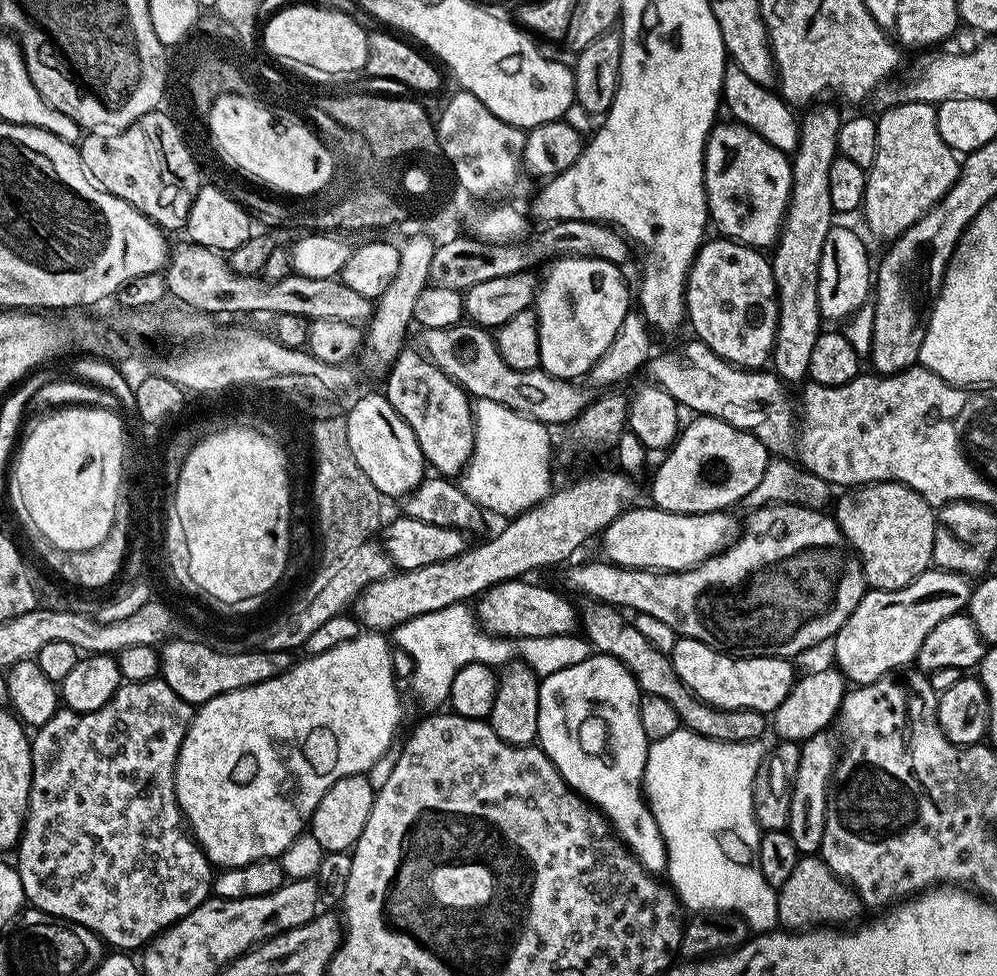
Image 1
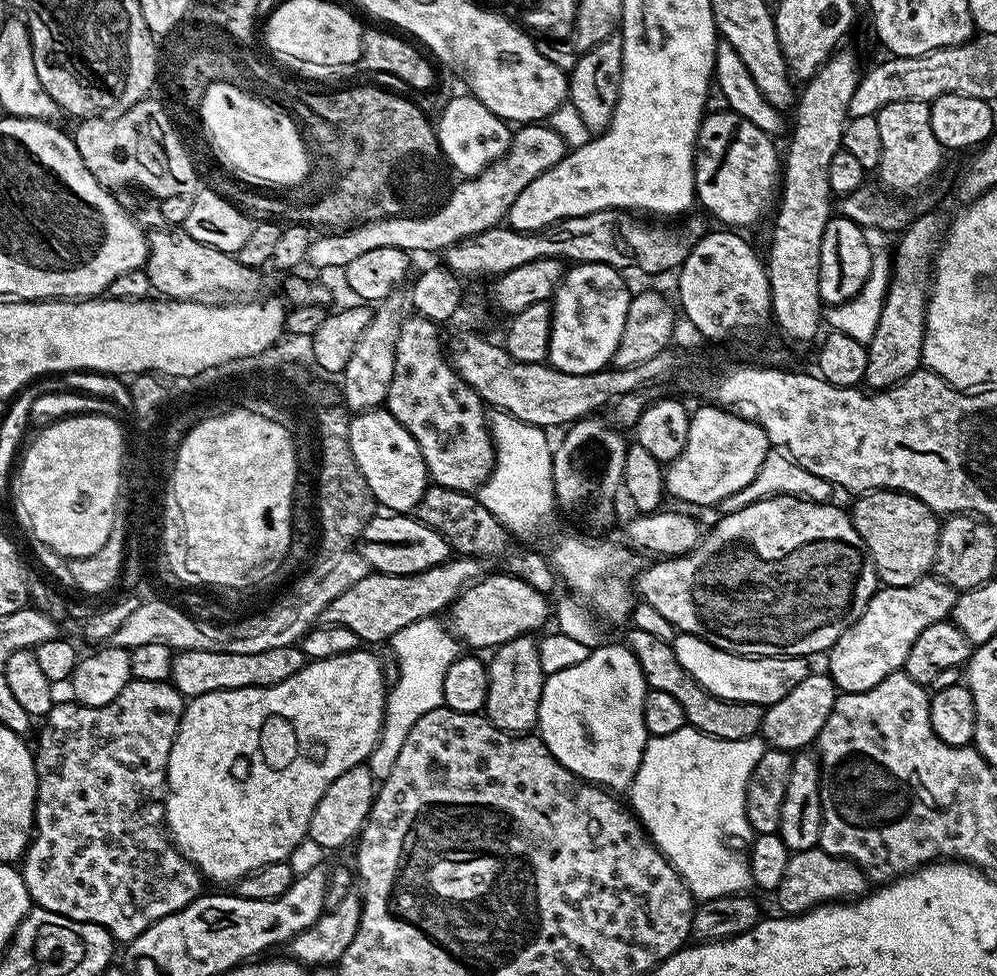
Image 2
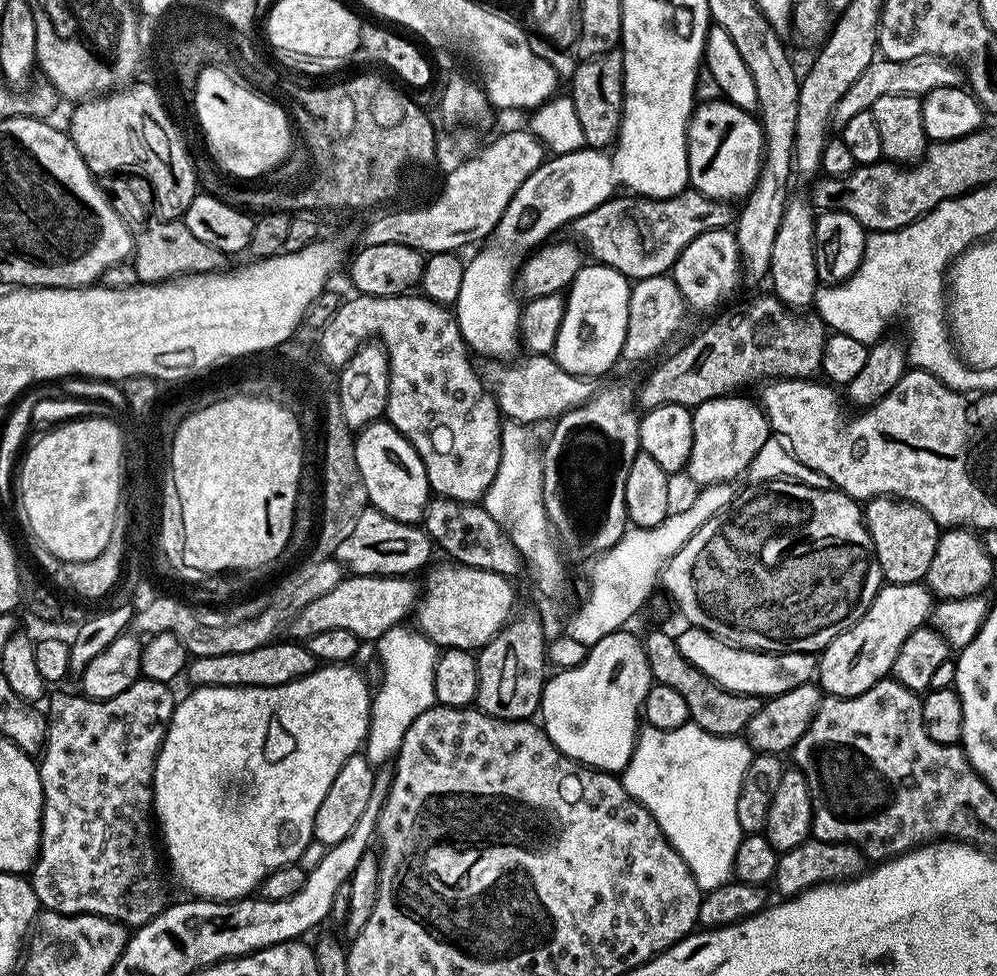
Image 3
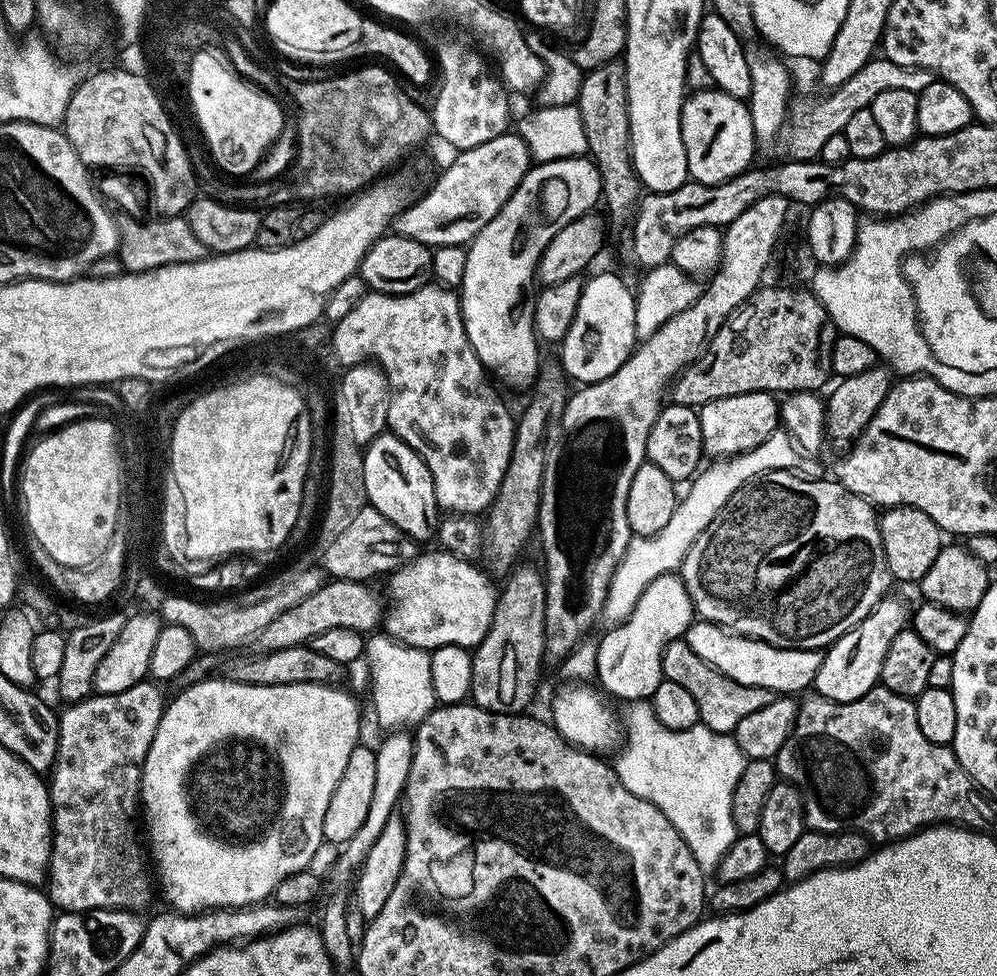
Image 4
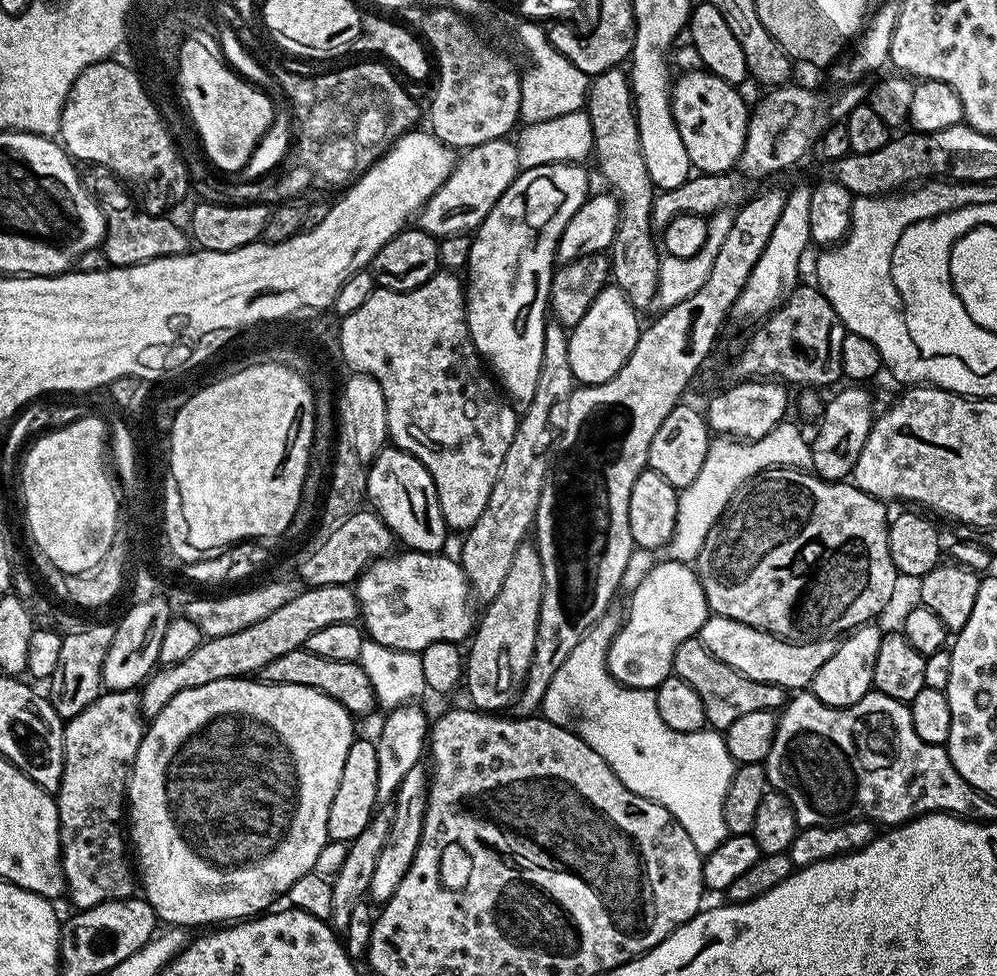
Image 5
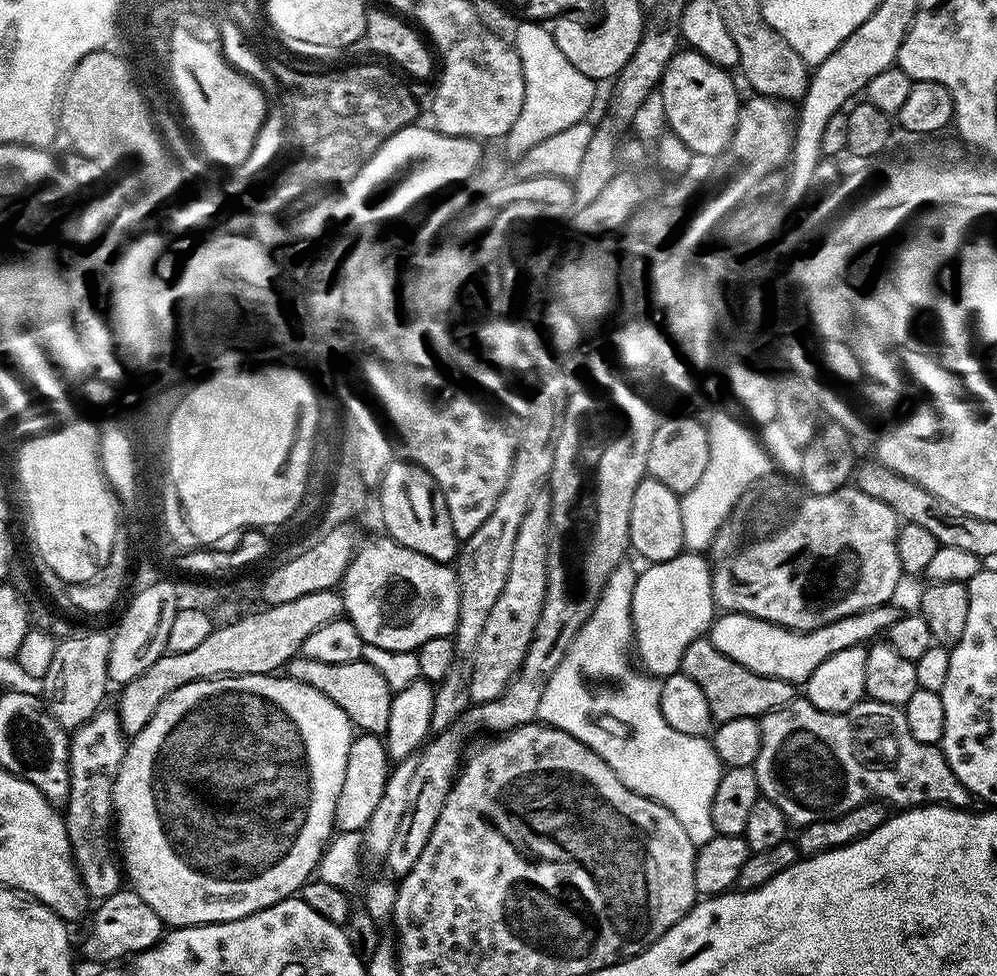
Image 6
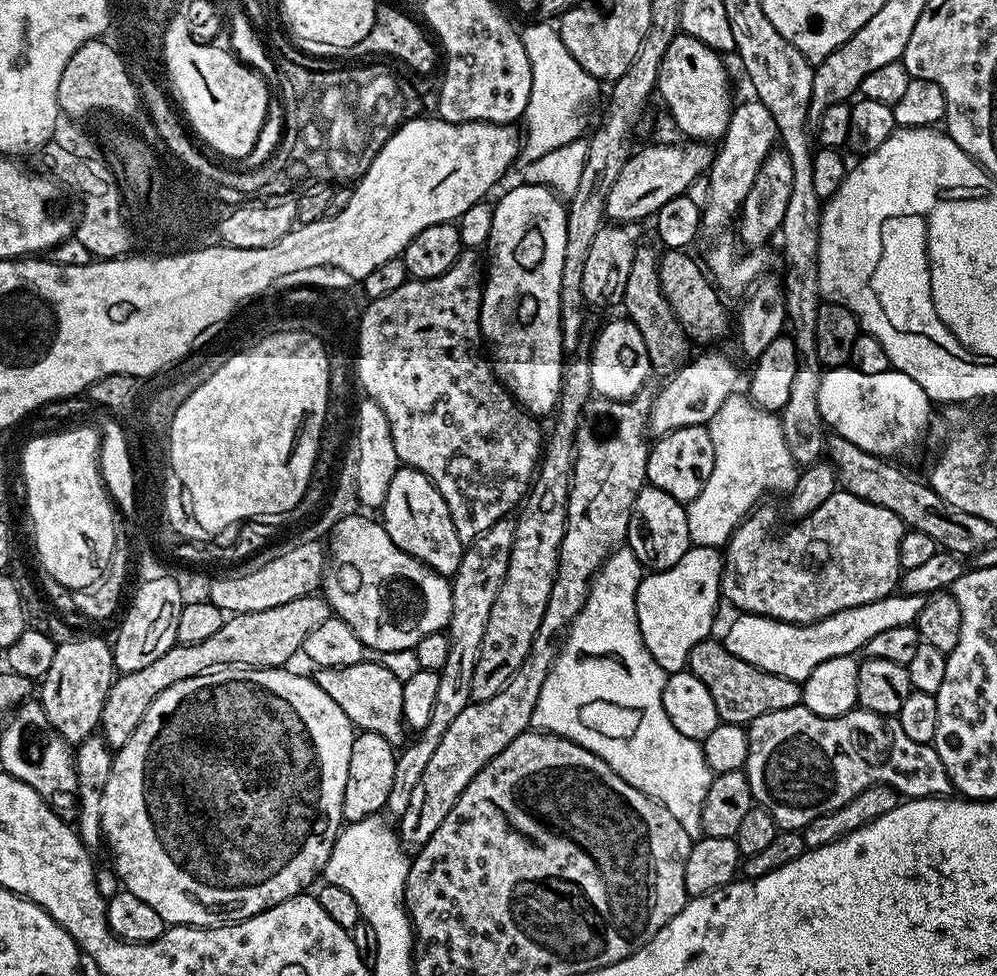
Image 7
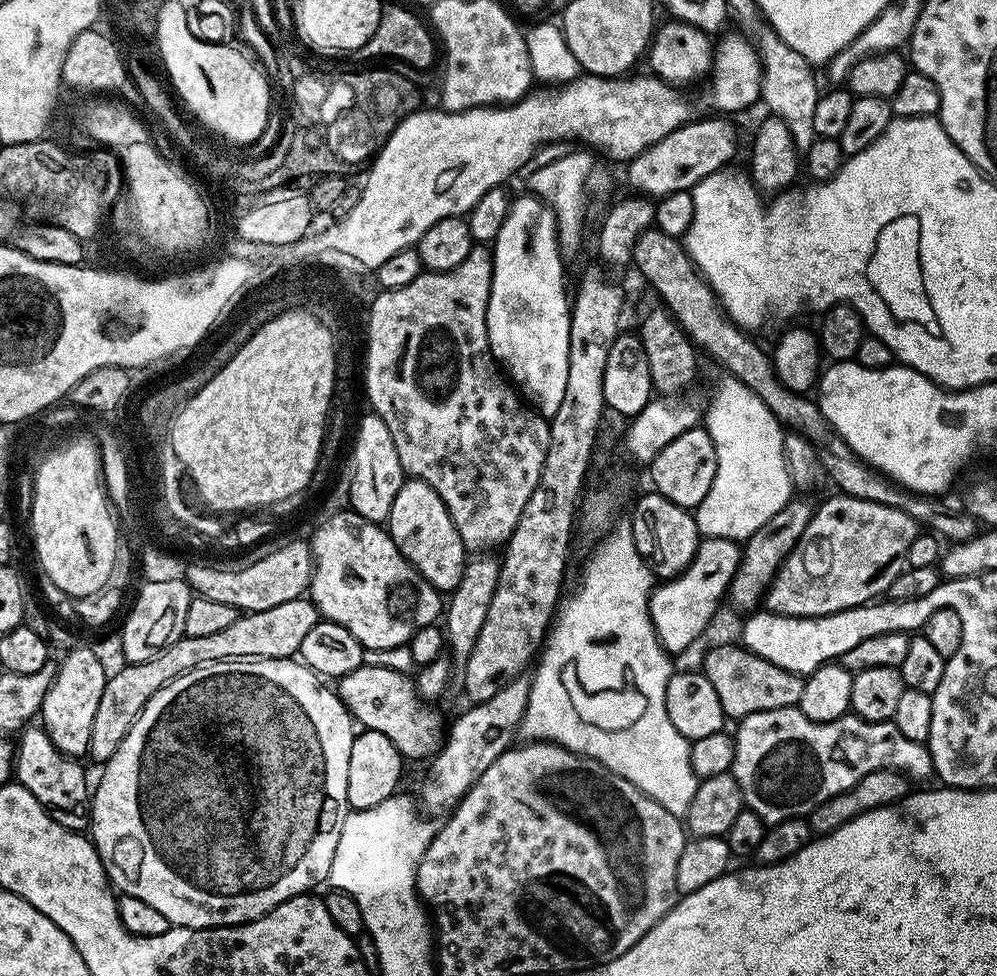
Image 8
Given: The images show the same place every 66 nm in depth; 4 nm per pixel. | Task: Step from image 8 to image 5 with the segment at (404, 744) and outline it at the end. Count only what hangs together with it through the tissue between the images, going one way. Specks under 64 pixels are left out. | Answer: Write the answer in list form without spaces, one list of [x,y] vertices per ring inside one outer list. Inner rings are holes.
[[[307,646],[298,650],[290,650],[290,654],[282,654],[282,658],[274,658],[258,674],[265,684],[293,684],[294,686],[310,686],[330,698],[334,698],[353,717],[360,718],[374,708],[372,686],[366,674],[357,662],[334,662],[330,658],[318,658]]]

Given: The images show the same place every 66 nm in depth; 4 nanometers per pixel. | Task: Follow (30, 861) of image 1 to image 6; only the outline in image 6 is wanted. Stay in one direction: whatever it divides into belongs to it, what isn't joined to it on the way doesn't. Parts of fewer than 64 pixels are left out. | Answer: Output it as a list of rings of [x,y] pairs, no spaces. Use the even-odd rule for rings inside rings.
[[[108,706],[101,707],[84,725],[75,729],[68,742],[70,794],[66,801],[68,812],[63,813],[64,825],[70,838],[72,856],[76,859],[76,869],[80,871],[80,881],[96,902],[110,898],[110,894],[122,888],[122,864],[114,851],[112,787],[125,751],[124,727],[120,725],[115,710]]]

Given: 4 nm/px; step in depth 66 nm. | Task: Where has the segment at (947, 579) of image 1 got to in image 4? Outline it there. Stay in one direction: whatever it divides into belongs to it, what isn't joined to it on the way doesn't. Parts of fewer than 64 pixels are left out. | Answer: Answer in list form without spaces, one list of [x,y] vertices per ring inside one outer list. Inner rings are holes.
[[[885,598],[876,609],[858,626],[854,626],[846,634],[842,634],[824,652],[824,661],[816,675],[815,691],[819,695],[839,704],[854,702],[862,698],[871,688],[880,684],[882,662],[886,662],[886,652],[890,650],[890,642],[909,623],[909,609],[904,609],[900,600]]]

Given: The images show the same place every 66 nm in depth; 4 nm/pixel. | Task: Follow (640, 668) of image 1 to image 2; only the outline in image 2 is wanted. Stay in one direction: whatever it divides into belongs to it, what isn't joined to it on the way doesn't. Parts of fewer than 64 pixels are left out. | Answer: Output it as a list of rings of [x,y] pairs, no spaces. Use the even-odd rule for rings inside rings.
[[[644,628],[630,629],[626,643],[642,666],[642,674],[649,689],[662,690],[673,696],[682,706],[685,721],[691,727],[719,740],[741,740],[759,733],[765,705],[723,700],[710,694],[702,685],[694,682],[694,678],[690,678],[690,674],[686,674],[686,670],[682,670],[671,643],[667,639],[664,641],[662,637],[655,636],[652,632],[647,632]]]

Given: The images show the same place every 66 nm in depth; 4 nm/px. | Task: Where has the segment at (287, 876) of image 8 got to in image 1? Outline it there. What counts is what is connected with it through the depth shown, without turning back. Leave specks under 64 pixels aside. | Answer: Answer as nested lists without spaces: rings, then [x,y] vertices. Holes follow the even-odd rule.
[[[361,634],[350,642],[342,642],[342,646],[334,646],[334,650],[326,650],[326,654],[301,659],[301,664],[300,661],[293,663],[287,672],[258,686],[227,692],[199,705],[176,759],[176,801],[180,803],[180,811],[191,835],[195,836],[200,849],[208,855],[208,861],[217,869],[245,868],[258,860],[282,857],[305,831],[306,813],[310,814],[316,809],[322,794],[326,794],[326,790],[330,790],[334,782],[347,776],[366,774],[379,760],[389,755],[388,747],[400,728],[400,692],[396,689],[396,672],[392,669],[391,651],[393,649],[387,635]]]

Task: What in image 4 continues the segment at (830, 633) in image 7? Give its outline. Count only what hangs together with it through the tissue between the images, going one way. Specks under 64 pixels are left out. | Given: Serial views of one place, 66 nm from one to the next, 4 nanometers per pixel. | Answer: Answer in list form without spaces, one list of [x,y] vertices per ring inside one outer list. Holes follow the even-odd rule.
[[[697,619],[688,627],[682,639],[710,666],[714,666],[726,678],[742,682],[742,686],[762,686],[773,694],[797,694],[811,689],[824,661],[824,652],[818,648],[779,648],[754,638],[737,636],[708,620]]]

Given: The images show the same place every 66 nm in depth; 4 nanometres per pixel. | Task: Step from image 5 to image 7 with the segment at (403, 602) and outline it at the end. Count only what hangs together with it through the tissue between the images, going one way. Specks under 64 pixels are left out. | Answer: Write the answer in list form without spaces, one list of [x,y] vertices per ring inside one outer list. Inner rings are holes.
[[[357,514],[342,518],[332,527],[330,533],[330,555],[326,560],[322,595],[331,606],[333,613],[352,627],[354,634],[364,643],[365,649],[377,652],[415,649],[426,634],[444,632],[450,622],[452,609],[452,585],[449,577],[439,576],[432,568],[427,568],[420,560],[406,554],[386,534],[379,519]]]

